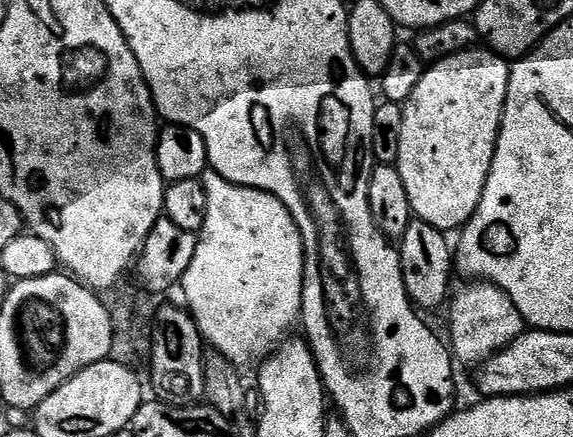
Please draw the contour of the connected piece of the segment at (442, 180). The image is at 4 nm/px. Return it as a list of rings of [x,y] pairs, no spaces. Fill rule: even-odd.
[[[485,47],[457,53],[449,61],[431,64],[423,72],[420,83],[416,83],[416,91],[412,91],[410,98],[401,106],[403,126],[400,127],[396,168],[400,179],[404,179],[404,191],[408,191],[411,214],[417,220],[443,231],[458,231],[472,219],[480,203],[480,195],[484,195],[484,183],[496,151],[496,139],[508,95],[510,66],[507,58],[491,53]]]

